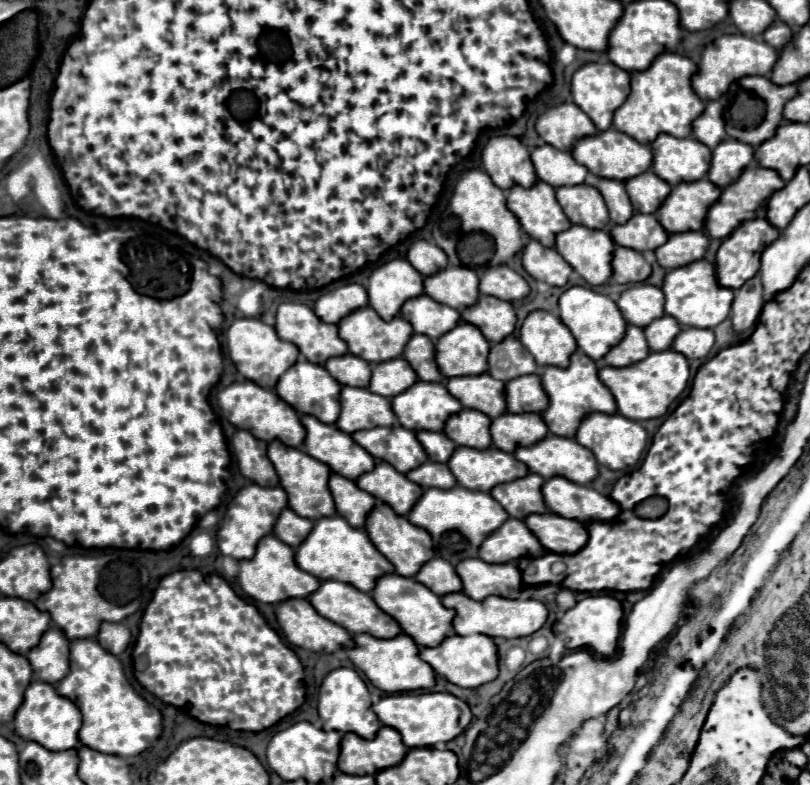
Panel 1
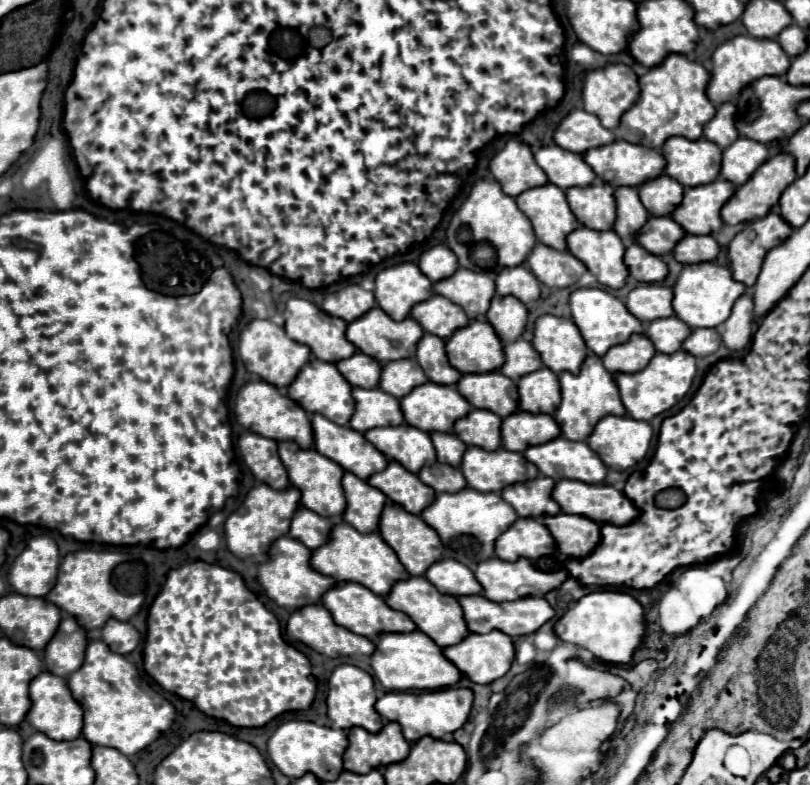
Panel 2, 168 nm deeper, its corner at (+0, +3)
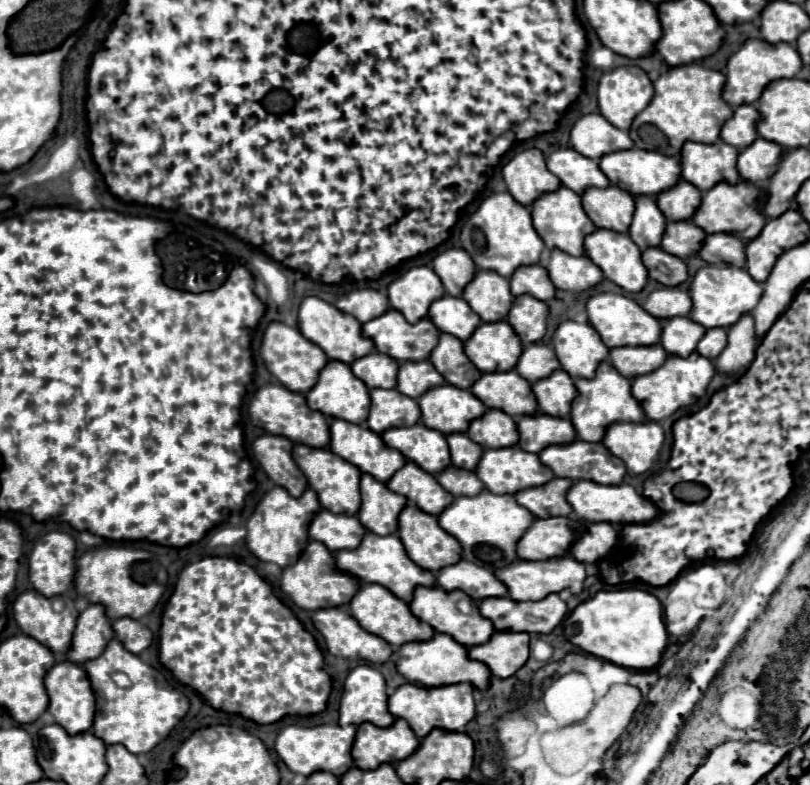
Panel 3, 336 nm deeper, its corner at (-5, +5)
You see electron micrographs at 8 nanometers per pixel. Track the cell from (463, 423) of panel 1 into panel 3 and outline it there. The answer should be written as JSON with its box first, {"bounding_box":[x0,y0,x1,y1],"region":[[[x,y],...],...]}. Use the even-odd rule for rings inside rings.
{"bounding_box":[467,409,517,447],"region":[[[489,409],[483,417],[475,419],[467,431],[469,439],[483,447],[513,447],[517,443],[517,423],[513,421],[511,415],[499,411],[499,409]]]}

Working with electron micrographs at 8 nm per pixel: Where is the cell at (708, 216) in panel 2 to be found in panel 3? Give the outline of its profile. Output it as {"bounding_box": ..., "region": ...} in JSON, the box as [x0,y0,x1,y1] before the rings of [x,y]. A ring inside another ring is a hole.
{"bounding_box":[693,181,767,241],"region":[[[739,181],[737,185],[717,183],[713,189],[703,193],[703,201],[693,217],[693,223],[699,225],[707,235],[729,233],[745,241],[755,239],[761,233],[761,227],[767,223],[767,217],[757,211],[757,199],[761,199],[761,189],[749,181]]]}

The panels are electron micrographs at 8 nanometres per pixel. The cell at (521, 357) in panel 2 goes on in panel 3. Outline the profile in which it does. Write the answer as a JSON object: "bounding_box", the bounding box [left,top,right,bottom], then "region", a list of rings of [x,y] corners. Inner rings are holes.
{"bounding_box":[515,343,561,383],"region":[[[531,343],[523,349],[523,355],[519,357],[515,371],[521,377],[525,377],[529,383],[535,383],[539,379],[549,377],[559,367],[561,367],[559,359],[551,347],[543,343]]]}

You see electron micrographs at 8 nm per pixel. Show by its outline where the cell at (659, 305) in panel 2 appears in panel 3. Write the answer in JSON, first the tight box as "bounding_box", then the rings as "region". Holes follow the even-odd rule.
{"bounding_box":[643,287,689,319],"region":[[[665,287],[653,291],[643,309],[657,319],[671,319],[671,317],[687,317],[689,315],[689,293],[681,291],[679,287]]]}

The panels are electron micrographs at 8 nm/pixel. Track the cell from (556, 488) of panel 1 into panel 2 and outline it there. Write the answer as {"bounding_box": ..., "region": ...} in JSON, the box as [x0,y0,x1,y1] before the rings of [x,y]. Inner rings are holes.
{"bounding_box":[552,479,638,525],"region":[[[560,479],[552,491],[554,501],[560,505],[562,513],[574,513],[588,517],[596,523],[612,523],[612,525],[628,525],[638,517],[638,509],[634,503],[622,493],[616,491],[612,485],[586,485],[582,481],[572,481],[572,479]]]}

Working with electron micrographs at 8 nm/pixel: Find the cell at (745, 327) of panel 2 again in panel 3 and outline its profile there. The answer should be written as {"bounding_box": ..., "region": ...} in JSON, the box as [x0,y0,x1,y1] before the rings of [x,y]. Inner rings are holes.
{"bounding_box":[715,315,757,375],"region":[[[743,315],[735,325],[729,327],[729,343],[723,349],[723,353],[715,359],[715,367],[723,375],[743,371],[755,359],[755,347],[757,347],[757,337],[753,327],[753,317]]]}

